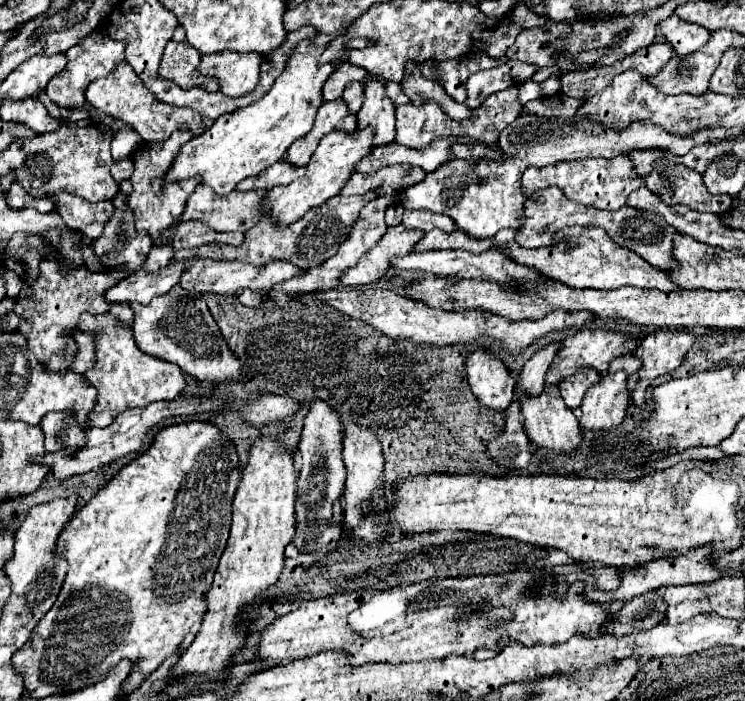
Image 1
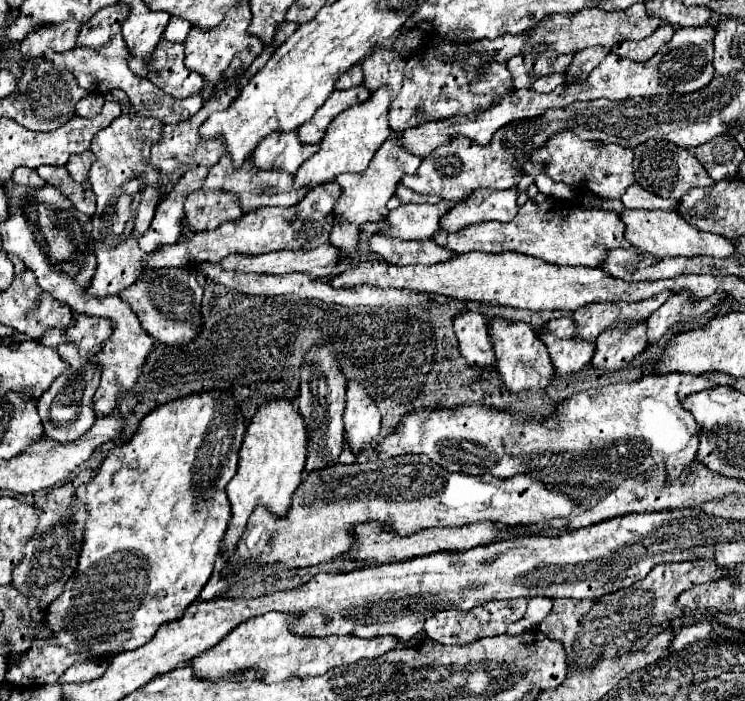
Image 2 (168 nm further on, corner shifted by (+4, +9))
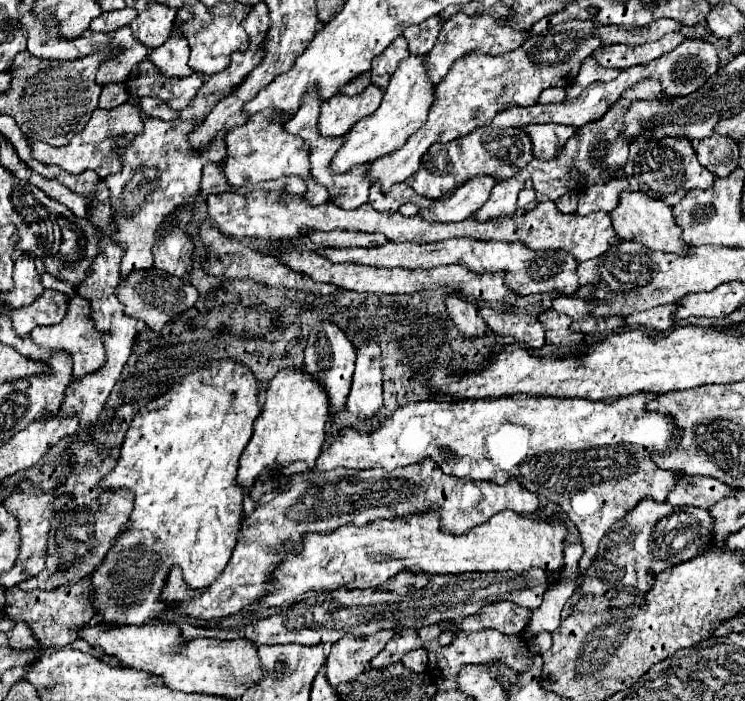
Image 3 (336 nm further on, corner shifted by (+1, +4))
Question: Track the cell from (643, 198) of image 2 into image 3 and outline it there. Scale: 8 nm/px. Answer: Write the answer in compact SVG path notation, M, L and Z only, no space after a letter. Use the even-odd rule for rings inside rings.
M610 181L606 185L592 185L580 195L578 203L578 213L588 215L594 211L614 211L620 203L620 193L622 193L622 183L620 181Z

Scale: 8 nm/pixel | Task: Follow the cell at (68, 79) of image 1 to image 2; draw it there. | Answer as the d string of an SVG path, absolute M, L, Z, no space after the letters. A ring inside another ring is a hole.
M121 2L101 8L99 12L95 12L95 16L91 16L87 24L83 24L79 38L77 38L77 46L99 48L111 36L121 32L121 24L127 16L129 16L129 8L127 4L121 4Z

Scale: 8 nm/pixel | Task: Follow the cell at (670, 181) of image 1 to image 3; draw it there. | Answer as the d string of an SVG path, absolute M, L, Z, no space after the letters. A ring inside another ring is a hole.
M682 139L644 141L638 147L638 153L634 157L634 175L632 177L636 179L642 193L664 201L670 207L674 207L688 191L710 189L714 185L714 175L698 163L690 141L682 141Z

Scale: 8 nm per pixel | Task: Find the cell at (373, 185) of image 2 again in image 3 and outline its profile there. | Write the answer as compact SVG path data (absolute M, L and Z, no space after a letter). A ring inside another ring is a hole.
M568 21L548 29L546 33L538 33L538 37L526 39L524 45L510 53L496 57L470 53L458 59L436 87L434 103L428 111L428 121L408 137L402 149L390 153L390 157L370 163L366 177L372 183L380 183L380 191L386 195L394 183L406 181L418 171L424 153L432 143L446 143L474 131L476 127L490 121L490 117L494 117L494 113L506 105L534 105L538 95L548 87L566 87L578 75L582 61L594 49L602 47L602 43L592 35L594 27L596 25L590 21ZM578 41L588 43L576 45Z

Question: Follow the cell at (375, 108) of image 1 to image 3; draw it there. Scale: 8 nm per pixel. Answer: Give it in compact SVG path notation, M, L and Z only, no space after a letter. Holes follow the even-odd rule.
M398 37L398 41L394 41L392 45L388 45L378 57L374 57L372 61L372 85L376 85L378 89L386 89L392 73L398 69L400 61L406 59L408 53L408 43L404 37Z

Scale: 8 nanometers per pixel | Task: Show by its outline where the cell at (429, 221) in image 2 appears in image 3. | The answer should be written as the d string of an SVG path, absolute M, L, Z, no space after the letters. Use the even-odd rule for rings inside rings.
M474 177L458 189L458 193L450 193L442 201L434 201L430 209L420 209L418 215L424 221L438 221L438 223L452 223L468 219L474 209L480 209L490 195L490 189L496 185L492 177Z

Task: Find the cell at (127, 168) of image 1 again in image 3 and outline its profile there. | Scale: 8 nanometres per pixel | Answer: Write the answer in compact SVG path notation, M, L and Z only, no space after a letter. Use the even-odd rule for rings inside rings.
M144 117L142 133L134 135L126 147L114 147L122 169L114 175L104 177L104 183L110 189L112 219L116 227L112 241L126 249L120 271L122 279L126 279L132 271L154 267L152 245L156 229L170 213L178 209L178 205L182 205L188 197L198 195L202 167L208 163L218 163L222 159L224 145L214 145L214 149L206 149L206 153L190 153L186 137L192 127L194 125L184 121L160 121ZM138 187L140 191L134 193Z

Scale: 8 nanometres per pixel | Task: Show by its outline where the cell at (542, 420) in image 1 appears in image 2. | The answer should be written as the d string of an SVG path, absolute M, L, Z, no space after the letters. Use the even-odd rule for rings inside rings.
M493 318L489 320L489 332L491 332L495 358L497 358L497 368L503 376L505 386L511 392L537 392L549 386L555 372L549 360L549 352L527 322L511 322L505 318Z

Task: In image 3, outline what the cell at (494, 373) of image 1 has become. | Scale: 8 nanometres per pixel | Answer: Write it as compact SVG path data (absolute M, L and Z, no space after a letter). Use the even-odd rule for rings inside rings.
M448 295L446 309L462 337L484 337L488 333L488 327L482 321L482 317L478 315L476 305L472 305L456 295Z

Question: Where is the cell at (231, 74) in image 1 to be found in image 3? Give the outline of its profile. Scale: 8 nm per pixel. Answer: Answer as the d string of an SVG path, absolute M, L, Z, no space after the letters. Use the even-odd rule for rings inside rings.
M238 1L234 3L218 3L214 5L214 21L210 25L202 23L202 21L186 21L182 25L182 33L188 39L190 45L190 61L188 65L198 71L198 73L206 73L206 75L214 75L222 69L226 69L230 65L230 55L234 51L246 51L250 47L250 37L242 27L242 21L248 17L248 13L252 11L252 5L242 5Z

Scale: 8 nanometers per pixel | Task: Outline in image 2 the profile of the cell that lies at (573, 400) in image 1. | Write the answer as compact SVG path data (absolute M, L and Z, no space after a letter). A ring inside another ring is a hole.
M545 326L537 328L537 332L541 332L541 340L545 342L551 362L561 376L571 376L573 372L583 370L585 364L591 362L593 352L595 352L595 344L587 344L587 342L575 340L575 338L563 340L563 338L551 336Z

